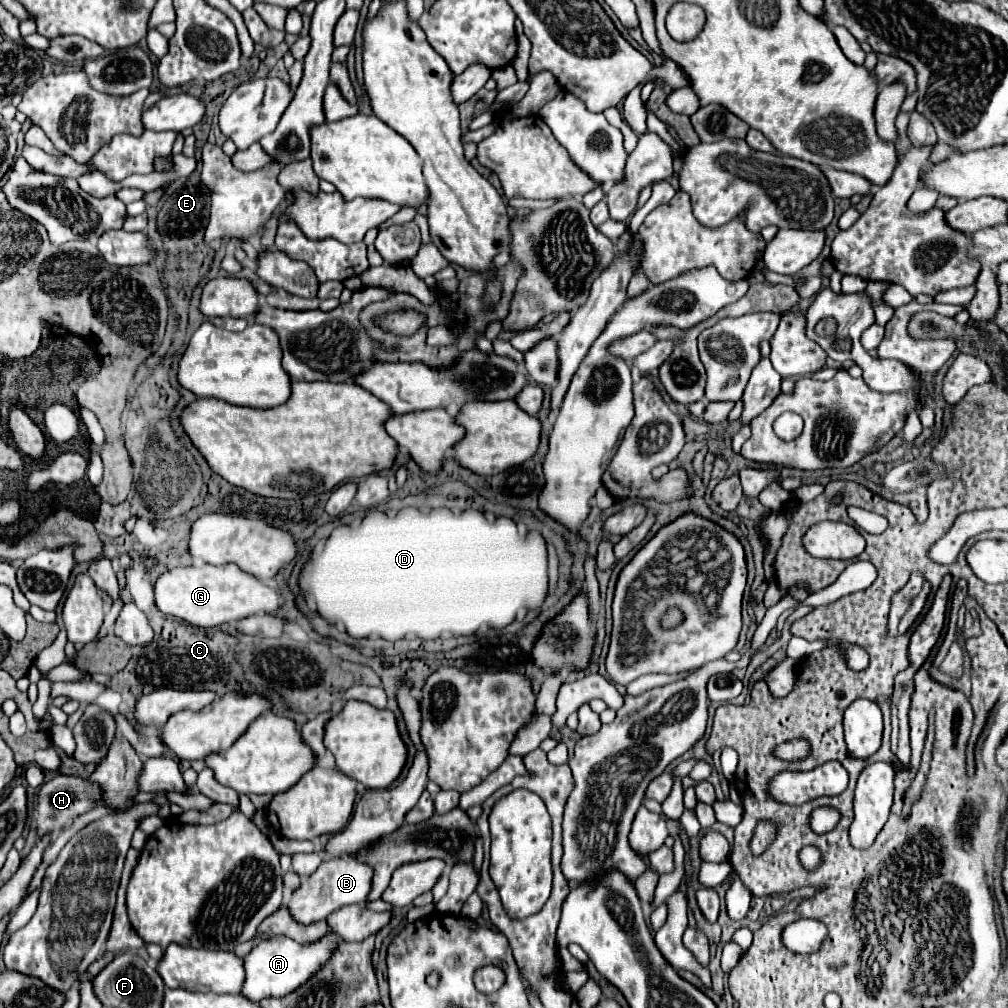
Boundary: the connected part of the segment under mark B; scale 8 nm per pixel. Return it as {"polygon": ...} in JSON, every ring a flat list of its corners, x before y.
{"polygon":[[336,858,336,860,322,862,320,868,310,878,306,878,302,882,302,886,292,894,288,908,290,908,292,916,302,924,324,920,324,918,328,918,330,912,334,912,342,906,364,902,366,894,370,894,372,874,374,874,374,870,370,870,370,864,364,864,360,860]]}

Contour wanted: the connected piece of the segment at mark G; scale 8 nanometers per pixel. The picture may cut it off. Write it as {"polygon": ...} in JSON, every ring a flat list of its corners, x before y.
{"polygon":[[234,564,226,566,188,566,188,568,174,568,164,572,154,586,156,606,164,614,172,614,180,620,190,622,192,626,220,626,230,622,240,622,252,614,260,612,276,612,280,608,280,592,252,574,238,570]]}

